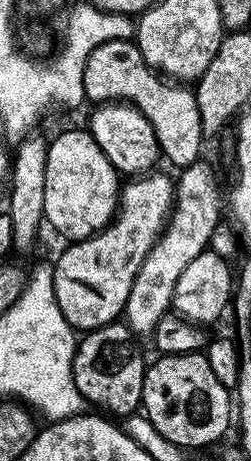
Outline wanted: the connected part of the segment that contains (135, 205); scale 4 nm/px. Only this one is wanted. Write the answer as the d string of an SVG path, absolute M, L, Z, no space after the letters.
M150 173L140 177L133 177L128 180L129 183L120 188L119 191L119 202L117 209L114 214L112 222L109 226L98 231L97 234L90 237L90 239L79 239L68 244L69 248L62 253L58 259L55 259L53 263L53 284L55 285L55 301L59 301L59 310L62 311L63 317L67 317L67 321L76 329L78 332L84 333L86 331L94 331L96 327L102 327L108 323L114 322L124 312L125 302L127 297L131 293L131 285L135 281L135 277L139 273L139 269L143 265L143 261L147 257L147 253L153 248L153 244L157 242L161 232L165 230L166 223L169 222L169 212L173 210L173 200L175 198L175 183L172 178L168 179L165 175L157 175L158 173Z

